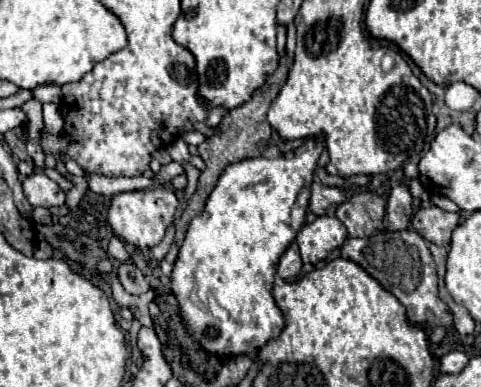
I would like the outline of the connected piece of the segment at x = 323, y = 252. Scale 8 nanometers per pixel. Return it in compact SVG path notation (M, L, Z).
M318 216L312 224L304 224L296 234L304 266L318 266L346 238L348 232L336 216Z

